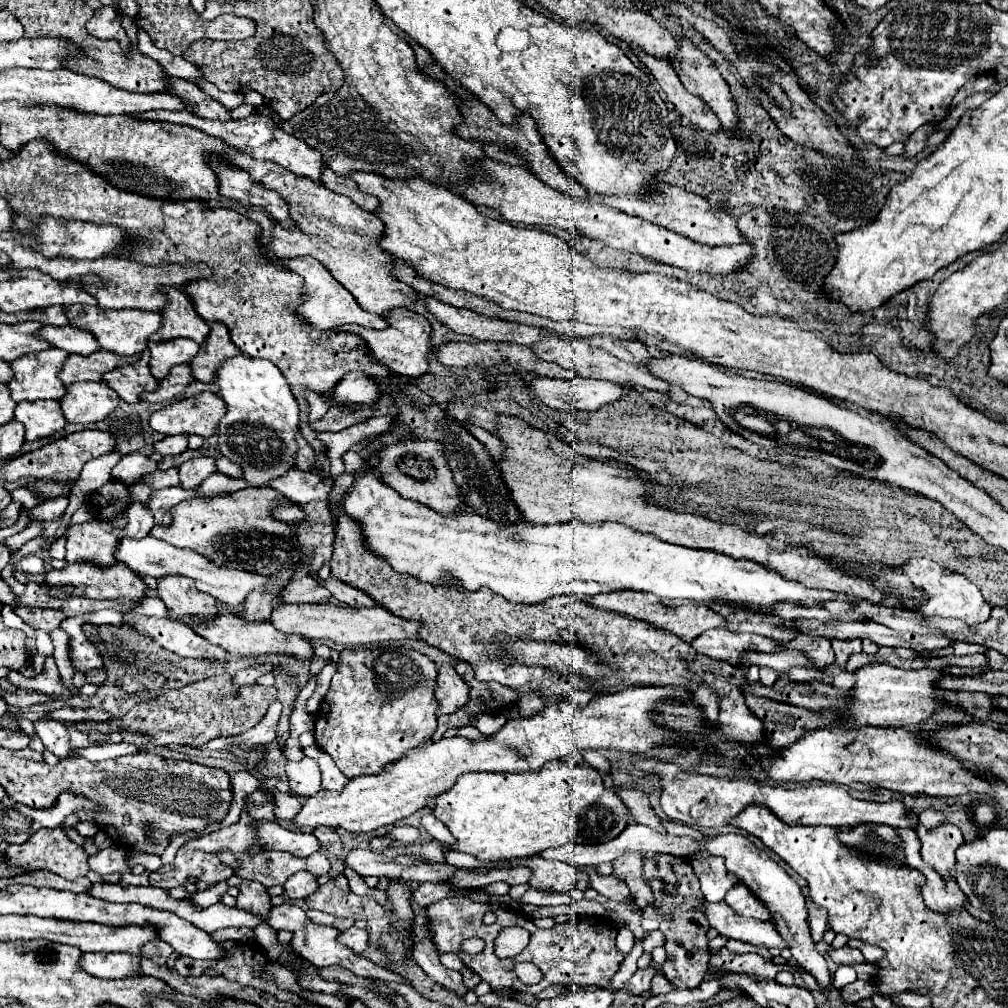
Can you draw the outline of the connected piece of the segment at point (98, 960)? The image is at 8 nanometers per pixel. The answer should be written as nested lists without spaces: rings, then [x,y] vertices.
[[[84,953],[82,969],[100,979],[122,979],[140,975],[140,957],[124,953]]]

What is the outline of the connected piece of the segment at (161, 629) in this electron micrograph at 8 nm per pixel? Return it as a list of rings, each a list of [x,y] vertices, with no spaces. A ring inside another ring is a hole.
[[[124,615],[130,627],[138,633],[154,639],[160,647],[188,659],[210,659],[218,663],[226,663],[228,653],[204,637],[196,635],[188,625],[172,621],[172,619],[158,619],[158,617],[140,617],[140,615]]]

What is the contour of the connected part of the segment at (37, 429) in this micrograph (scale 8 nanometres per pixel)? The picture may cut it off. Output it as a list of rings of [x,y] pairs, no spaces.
[[[22,401],[14,415],[26,427],[26,441],[50,437],[66,425],[60,401]]]

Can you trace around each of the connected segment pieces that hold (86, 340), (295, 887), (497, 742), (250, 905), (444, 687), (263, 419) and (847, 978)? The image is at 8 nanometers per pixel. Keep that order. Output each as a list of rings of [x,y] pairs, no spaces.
[[[44,325],[40,329],[40,339],[46,339],[58,349],[64,349],[66,353],[78,353],[78,355],[90,355],[100,351],[100,343],[96,343],[96,337],[84,329],[76,329],[72,325],[64,327],[52,327]]]
[[[298,871],[294,875],[288,877],[288,881],[284,883],[284,893],[290,901],[296,901],[296,899],[306,899],[308,895],[312,895],[314,891],[318,889],[318,883],[316,883],[316,877],[308,871]]]
[[[646,687],[596,697],[586,707],[560,701],[532,717],[510,719],[498,733],[484,739],[472,741],[466,737],[450,737],[424,743],[408,751],[402,759],[388,763],[378,775],[350,779],[342,791],[318,791],[306,799],[300,813],[294,817],[294,823],[308,827],[342,827],[354,833],[374,831],[424,809],[428,799],[448,791],[464,773],[530,773],[540,771],[547,761],[564,759],[570,753],[590,749],[616,749],[628,751],[630,755],[646,755],[654,749],[676,747],[676,739],[672,739],[672,735],[664,735],[652,717],[654,708],[662,701],[685,699],[704,703],[708,719],[716,719],[720,713],[720,707],[716,707],[716,691],[712,691],[712,687],[700,687],[700,691],[691,694],[678,688]]]
[[[242,881],[238,885],[240,893],[236,897],[236,907],[248,911],[250,915],[268,915],[272,909],[270,895],[266,893],[266,887],[256,881]]]
[[[450,665],[438,667],[438,689],[436,699],[440,701],[438,715],[454,713],[468,703],[468,685]]]
[[[238,355],[220,365],[216,379],[228,407],[218,425],[218,451],[242,467],[246,485],[270,485],[296,465],[298,453],[298,403],[286,377],[270,361]]]
[[[838,967],[836,973],[834,973],[834,985],[836,987],[842,987],[846,983],[852,983],[854,979],[856,979],[856,973],[850,967]]]

